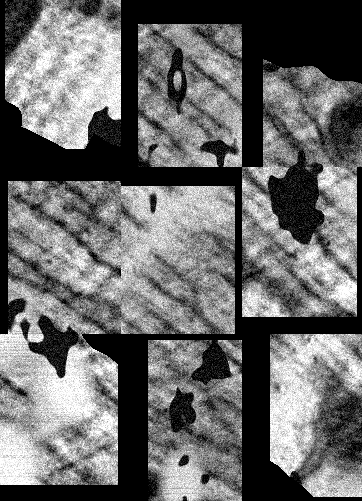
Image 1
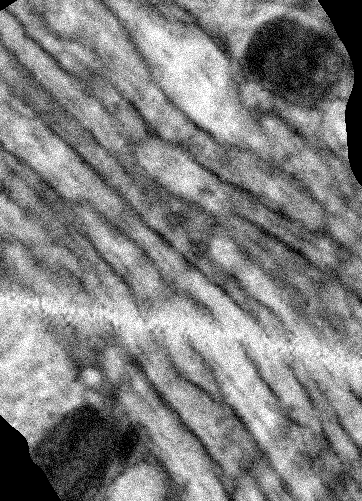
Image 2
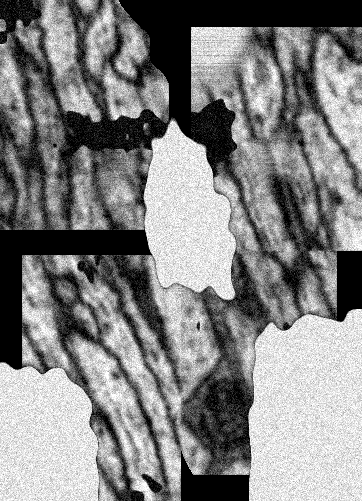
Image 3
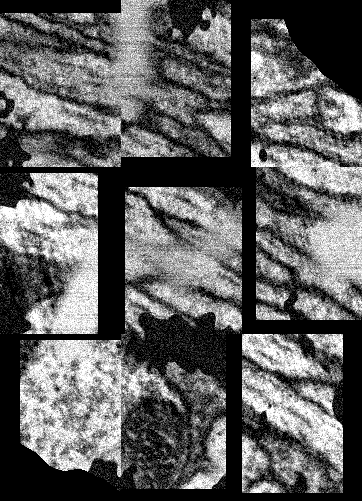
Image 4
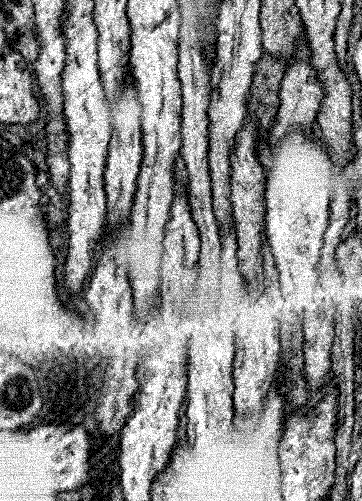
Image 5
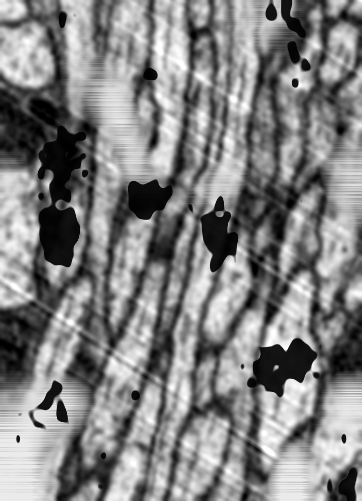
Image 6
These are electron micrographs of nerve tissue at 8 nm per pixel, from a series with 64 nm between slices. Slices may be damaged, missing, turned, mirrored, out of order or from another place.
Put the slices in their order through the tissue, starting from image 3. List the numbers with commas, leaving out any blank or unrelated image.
3, 2, 6, 1, 5, 4

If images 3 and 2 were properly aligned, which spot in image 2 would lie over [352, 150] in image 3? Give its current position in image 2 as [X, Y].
[145, 54]

